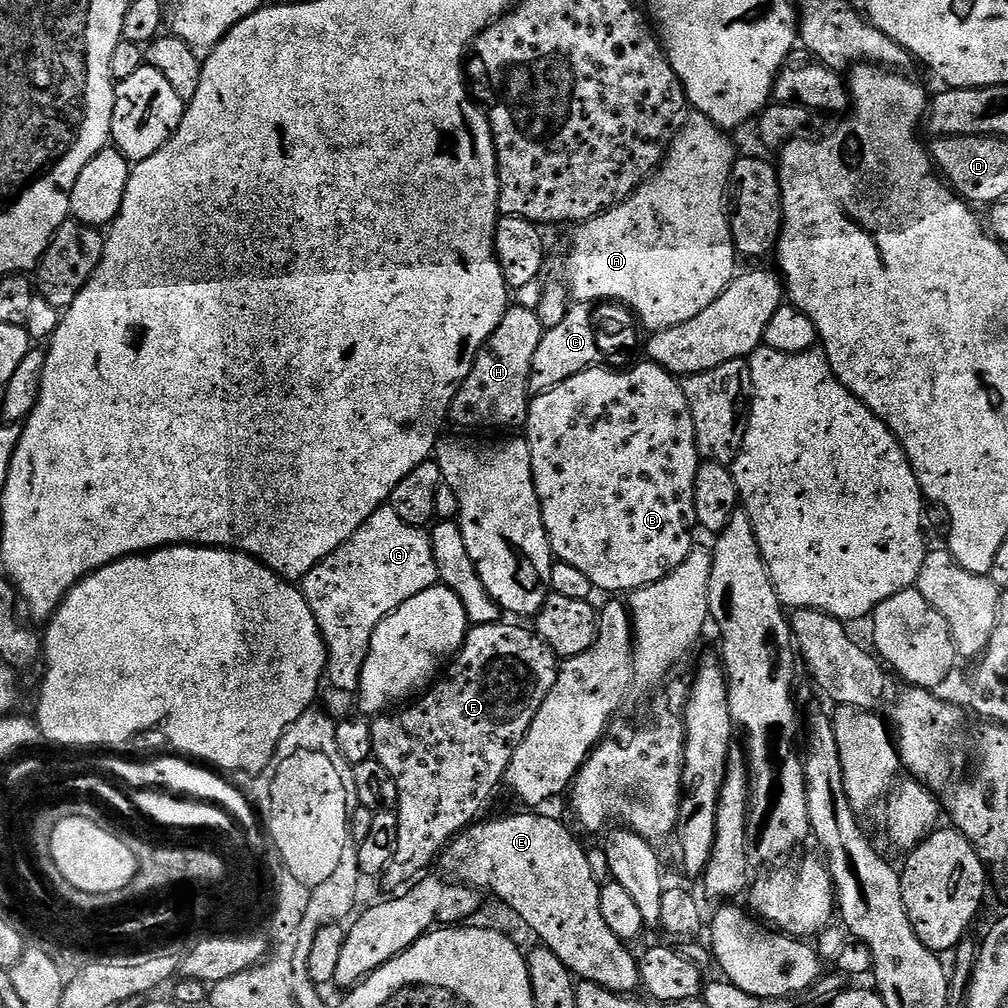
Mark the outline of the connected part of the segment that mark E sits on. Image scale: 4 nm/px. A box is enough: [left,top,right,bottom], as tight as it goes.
[439,810,641,994]

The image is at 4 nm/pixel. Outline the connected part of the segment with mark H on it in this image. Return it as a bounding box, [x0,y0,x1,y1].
[450,306,545,430]

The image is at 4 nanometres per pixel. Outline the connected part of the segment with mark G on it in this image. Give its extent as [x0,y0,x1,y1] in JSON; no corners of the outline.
[302,506,439,694]

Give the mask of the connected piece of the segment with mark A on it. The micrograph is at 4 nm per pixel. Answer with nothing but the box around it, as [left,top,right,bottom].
[566,111,738,333]

